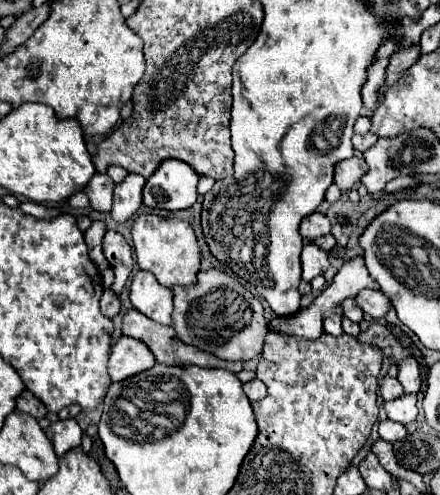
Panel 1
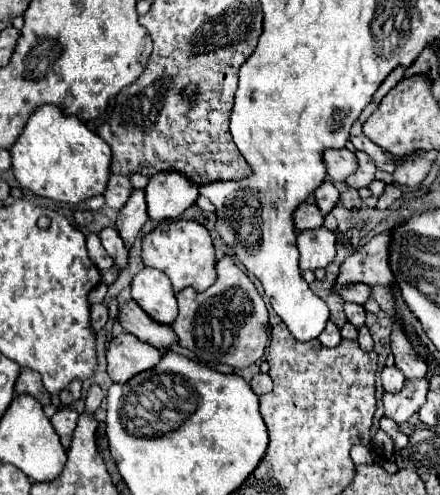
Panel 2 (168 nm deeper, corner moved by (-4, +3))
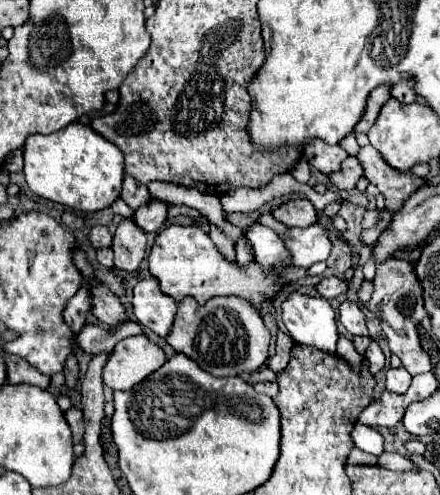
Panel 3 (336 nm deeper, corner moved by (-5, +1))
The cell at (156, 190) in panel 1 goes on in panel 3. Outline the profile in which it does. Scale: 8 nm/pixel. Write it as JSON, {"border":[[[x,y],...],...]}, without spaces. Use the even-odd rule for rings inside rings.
{"border":[[[150,198],[134,212],[132,218],[144,232],[158,232],[164,226],[166,216],[168,216],[168,204],[162,202],[160,198]]]}

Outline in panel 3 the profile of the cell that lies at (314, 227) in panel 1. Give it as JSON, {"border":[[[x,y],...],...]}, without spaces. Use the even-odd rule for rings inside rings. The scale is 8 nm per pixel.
{"border":[[[306,198],[304,200],[290,200],[290,202],[282,204],[280,208],[276,208],[272,212],[272,216],[290,228],[294,228],[294,226],[306,228],[316,222],[316,210],[314,210],[312,202]]]}

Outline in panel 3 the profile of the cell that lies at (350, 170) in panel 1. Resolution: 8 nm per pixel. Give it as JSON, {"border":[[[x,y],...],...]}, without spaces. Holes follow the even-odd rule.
{"border":[[[310,140],[306,146],[306,160],[314,168],[318,168],[322,174],[338,172],[342,166],[342,160],[346,160],[348,152],[342,146],[330,146],[322,140]]]}

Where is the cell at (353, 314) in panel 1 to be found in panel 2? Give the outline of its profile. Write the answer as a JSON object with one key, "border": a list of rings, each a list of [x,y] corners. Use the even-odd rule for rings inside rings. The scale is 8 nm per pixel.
{"border":[[[345,302],[345,316],[347,316],[347,320],[355,326],[355,328],[361,328],[363,324],[365,324],[365,316],[367,316],[367,312],[365,312],[365,308],[361,306],[361,304],[351,304],[351,302]]]}

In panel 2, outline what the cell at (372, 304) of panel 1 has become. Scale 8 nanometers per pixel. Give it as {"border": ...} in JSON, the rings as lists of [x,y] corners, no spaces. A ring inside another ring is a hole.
{"border":[[[353,282],[353,284],[347,284],[339,290],[339,296],[345,300],[345,302],[355,302],[355,304],[365,304],[365,300],[369,298],[369,286],[367,284],[359,284],[359,282]]]}

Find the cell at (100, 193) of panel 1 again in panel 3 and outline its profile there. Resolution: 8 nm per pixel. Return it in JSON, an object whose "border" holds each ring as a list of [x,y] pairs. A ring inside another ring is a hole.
{"border":[[[124,176],[120,198],[122,198],[132,210],[136,210],[138,206],[142,206],[142,204],[146,204],[146,202],[150,200],[150,194],[148,194],[148,188],[146,188],[144,184],[136,182],[132,176]]]}

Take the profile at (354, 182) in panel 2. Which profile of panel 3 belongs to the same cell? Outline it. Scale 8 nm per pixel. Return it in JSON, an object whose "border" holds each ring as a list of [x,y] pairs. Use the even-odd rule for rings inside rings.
{"border":[[[348,156],[342,162],[342,170],[328,176],[330,182],[338,188],[338,190],[354,190],[356,182],[362,178],[362,166],[358,166],[358,158],[356,156]]]}

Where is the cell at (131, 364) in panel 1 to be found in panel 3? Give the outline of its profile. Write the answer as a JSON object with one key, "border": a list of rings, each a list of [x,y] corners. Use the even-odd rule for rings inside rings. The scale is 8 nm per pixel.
{"border":[[[128,336],[120,340],[104,368],[104,384],[112,390],[130,390],[166,362],[164,350],[148,336]]]}

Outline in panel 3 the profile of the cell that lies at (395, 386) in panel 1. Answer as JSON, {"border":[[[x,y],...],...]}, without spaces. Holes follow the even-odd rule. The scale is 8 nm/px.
{"border":[[[390,368],[386,372],[386,390],[394,394],[404,394],[410,388],[412,376],[404,368]]]}

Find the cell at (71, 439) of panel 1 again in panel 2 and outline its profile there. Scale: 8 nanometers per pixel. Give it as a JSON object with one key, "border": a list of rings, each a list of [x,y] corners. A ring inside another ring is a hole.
{"border":[[[61,408],[61,410],[51,418],[57,434],[61,436],[61,444],[63,444],[65,448],[71,446],[71,434],[73,434],[73,430],[75,430],[75,426],[77,426],[77,418],[79,418],[79,414],[77,414],[73,408]]]}

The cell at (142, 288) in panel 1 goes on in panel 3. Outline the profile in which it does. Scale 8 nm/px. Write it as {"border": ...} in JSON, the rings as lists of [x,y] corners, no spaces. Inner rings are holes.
{"border":[[[154,276],[140,278],[134,286],[134,298],[132,298],[134,316],[144,328],[150,328],[156,336],[166,338],[174,316],[176,316],[176,302],[174,298],[166,296],[160,290],[160,284]]]}

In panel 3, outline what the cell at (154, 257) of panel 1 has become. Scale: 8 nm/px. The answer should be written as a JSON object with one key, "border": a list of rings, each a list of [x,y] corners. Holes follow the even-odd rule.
{"border":[[[170,224],[164,228],[156,240],[154,246],[148,254],[148,266],[150,274],[160,282],[160,288],[164,294],[172,296],[176,302],[180,302],[184,296],[194,296],[198,304],[204,304],[212,296],[240,296],[258,306],[264,298],[272,298],[274,292],[292,280],[304,278],[308,272],[304,268],[290,268],[284,272],[284,276],[270,276],[270,272],[264,272],[256,262],[250,262],[246,266],[230,264],[226,262],[220,252],[216,250],[214,242],[210,236],[196,224],[192,226],[180,226],[180,224]]]}

